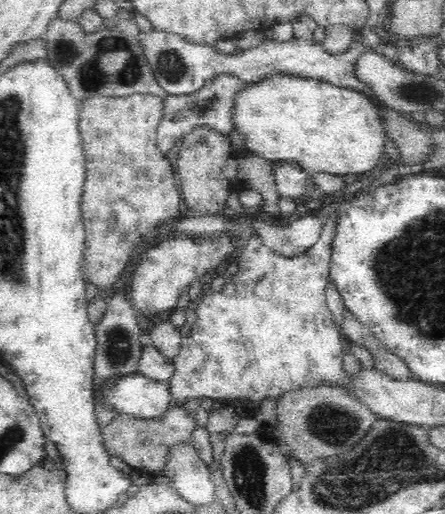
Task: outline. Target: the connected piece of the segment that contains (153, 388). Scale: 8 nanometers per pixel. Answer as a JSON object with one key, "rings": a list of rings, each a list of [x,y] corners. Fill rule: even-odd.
{"rings":[[[132,373],[114,385],[102,396],[120,414],[130,414],[142,420],[162,420],[176,403],[167,381],[150,379],[140,373]]]}

